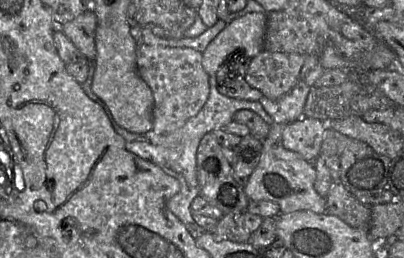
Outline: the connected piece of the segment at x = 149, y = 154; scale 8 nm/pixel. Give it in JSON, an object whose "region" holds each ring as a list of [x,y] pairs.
{"region":[[[89,61],[89,72],[86,81],[81,84],[86,95],[102,106],[112,125],[112,128],[124,138],[126,149],[142,159],[148,160],[159,166],[166,174],[176,178],[180,183],[180,190],[168,202],[169,210],[176,215],[185,225],[191,236],[196,240],[206,230],[199,226],[192,215],[191,203],[199,195],[199,184],[197,180],[197,150],[203,136],[209,132],[222,129],[233,120],[234,114],[242,109],[250,110],[258,114],[267,124],[274,123],[272,117],[263,108],[259,101],[247,101],[234,99],[222,95],[217,90],[216,75],[209,79],[210,92],[208,99],[202,109],[181,128],[168,135],[159,135],[150,130],[143,134],[129,132],[121,128],[114,120],[108,106],[92,92],[92,81],[95,73],[95,61]]]}

